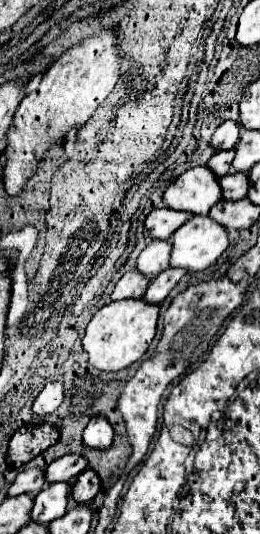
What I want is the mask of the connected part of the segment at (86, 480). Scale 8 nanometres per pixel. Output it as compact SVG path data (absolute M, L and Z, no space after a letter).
M79 474L77 482L73 484L73 500L75 502L81 502L81 504L87 504L95 498L95 494L99 492L101 488L101 480L97 474Z

